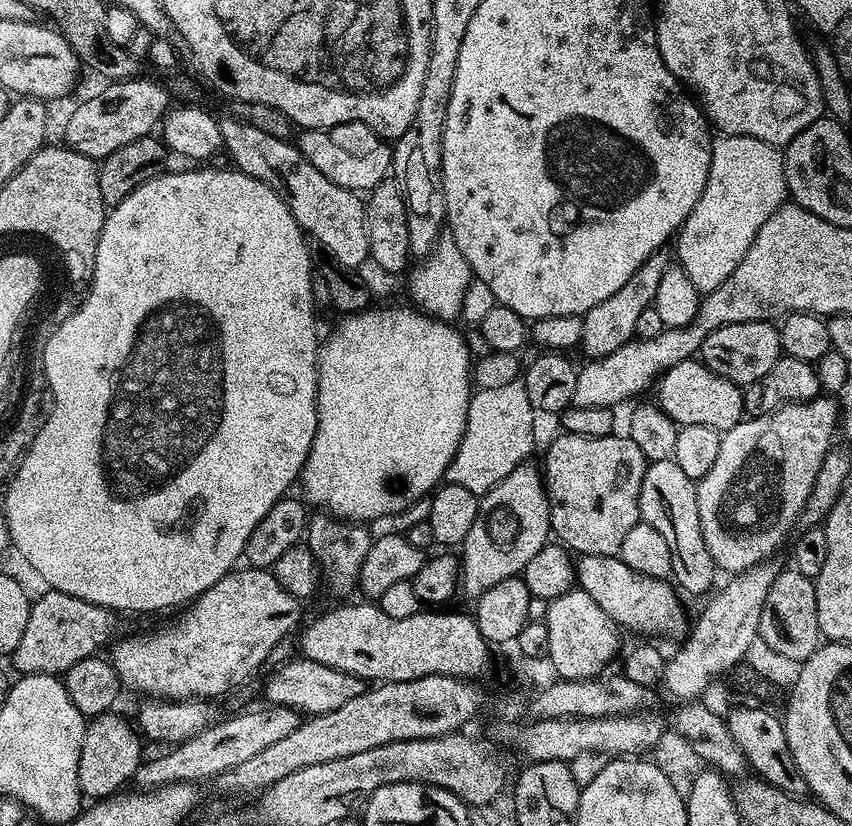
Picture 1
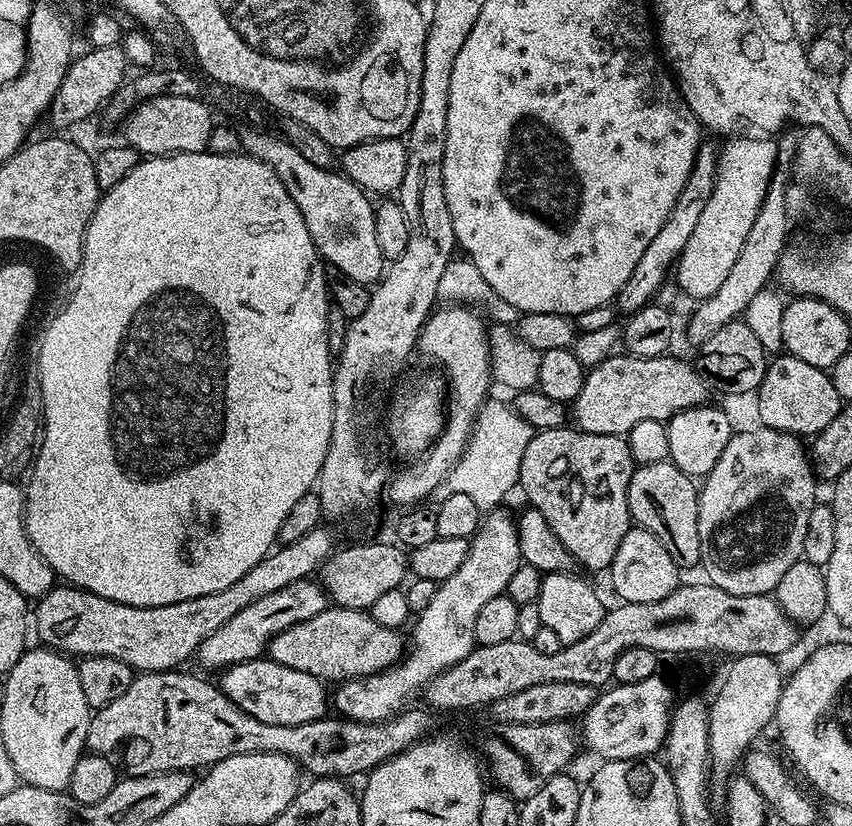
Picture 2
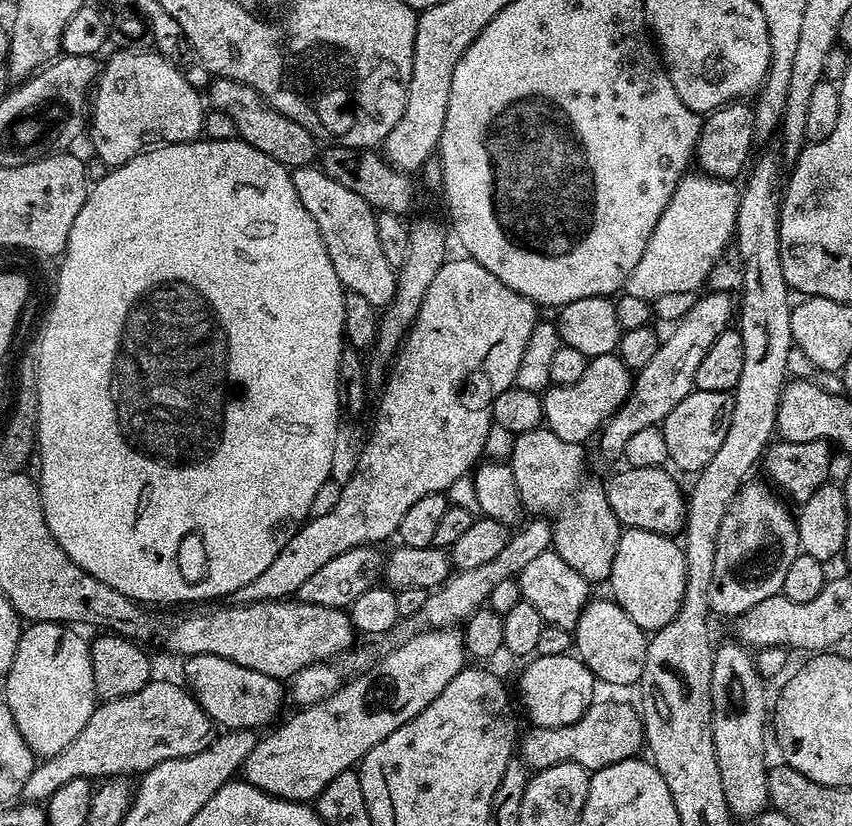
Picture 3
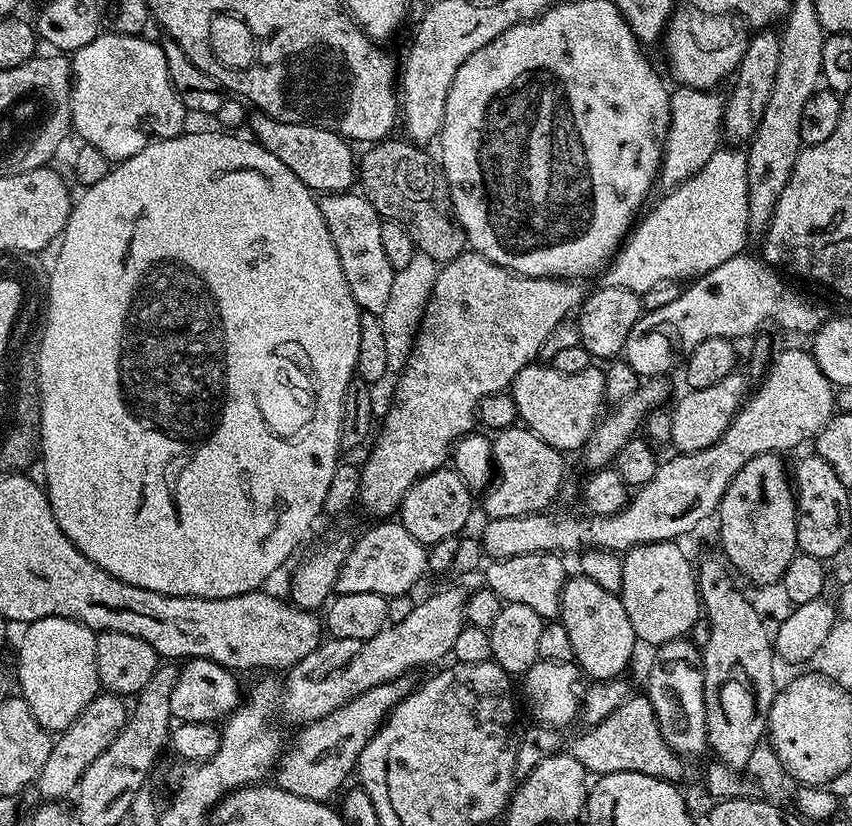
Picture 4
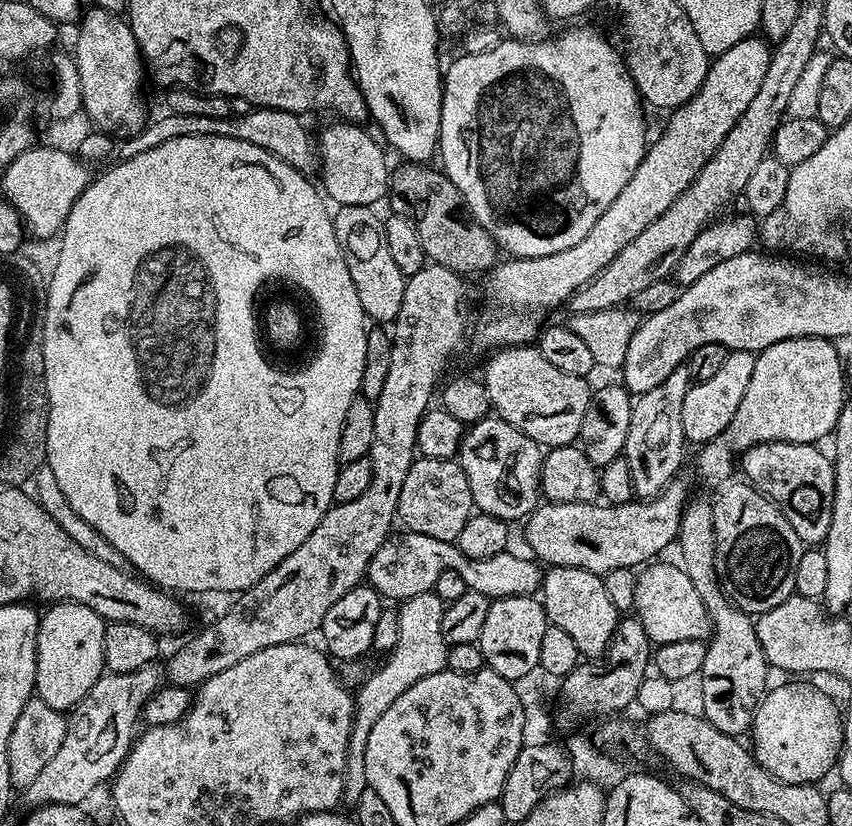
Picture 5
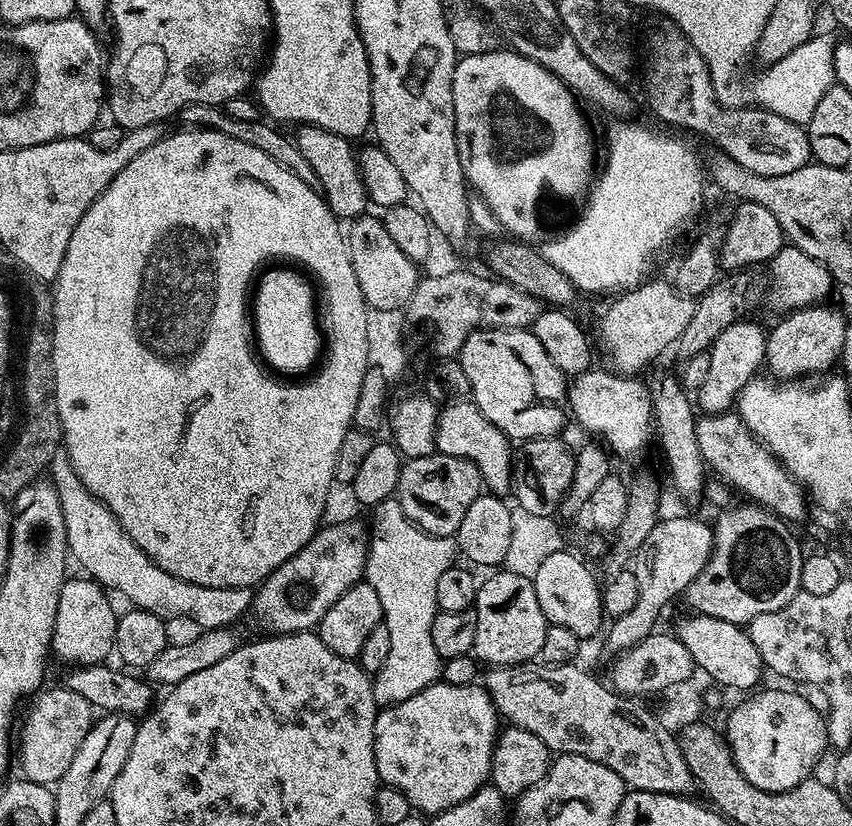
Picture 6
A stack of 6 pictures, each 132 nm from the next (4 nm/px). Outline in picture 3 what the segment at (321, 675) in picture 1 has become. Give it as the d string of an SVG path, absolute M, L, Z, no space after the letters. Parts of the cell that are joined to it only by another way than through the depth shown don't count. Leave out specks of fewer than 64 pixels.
M205 652L187 657L183 664L185 680L183 683L198 702L198 706L206 710L213 725L221 729L260 730L263 724L271 725L277 719L275 716L279 714L284 700L286 704L285 685L270 678L270 674L258 674L258 670L246 670L246 666L238 666L238 662L230 662L226 658L218 658L214 654Z

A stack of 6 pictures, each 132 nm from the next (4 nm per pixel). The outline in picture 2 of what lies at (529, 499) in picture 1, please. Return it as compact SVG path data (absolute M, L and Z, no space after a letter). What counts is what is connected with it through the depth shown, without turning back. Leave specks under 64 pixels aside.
M489 511L481 519L479 530L468 541L468 553L462 566L458 566L450 578L439 581L430 606L415 617L410 647L400 661L381 672L343 681L337 687L340 689L334 692L334 708L340 711L337 713L341 717L360 720L363 724L392 719L413 703L415 692L417 695L435 676L462 662L462 658L477 647L474 622L478 622L478 610L482 610L490 598L507 593L510 578L514 578L514 570L522 563L513 513L502 511Z

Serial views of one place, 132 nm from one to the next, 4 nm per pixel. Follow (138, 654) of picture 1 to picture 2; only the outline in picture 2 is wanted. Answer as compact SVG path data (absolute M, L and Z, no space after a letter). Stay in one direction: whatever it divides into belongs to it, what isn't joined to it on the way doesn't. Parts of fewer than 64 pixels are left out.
M312 578L290 582L290 586L265 594L258 598L258 602L250 602L250 606L234 614L226 626L218 626L218 630L202 642L198 661L204 668L223 670L247 660L259 660L265 655L268 644L282 634L282 630L290 630L290 626L298 626L298 622L306 622L306 618L314 618L314 614L322 614L322 610L329 607L330 601L323 584Z

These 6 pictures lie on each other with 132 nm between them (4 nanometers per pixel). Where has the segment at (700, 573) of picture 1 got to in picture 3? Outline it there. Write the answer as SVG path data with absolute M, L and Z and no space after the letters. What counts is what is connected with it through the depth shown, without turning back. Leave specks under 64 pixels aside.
M625 467L623 471L606 484L610 510L614 510L621 525L624 528L641 528L675 537L684 527L686 492L685 489L680 489L679 482L671 476L673 473L667 467Z

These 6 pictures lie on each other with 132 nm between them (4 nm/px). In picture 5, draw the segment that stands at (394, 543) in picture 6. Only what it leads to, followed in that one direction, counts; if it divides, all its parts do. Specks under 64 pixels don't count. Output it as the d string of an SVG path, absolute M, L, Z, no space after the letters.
M435 591L426 594L418 594L414 598L403 601L399 605L400 613L398 614L398 646L394 646L391 652L387 653L384 665L373 674L369 680L364 680L360 684L360 689L355 689L356 713L354 722L350 730L350 742L346 750L346 770L344 771L344 799L343 803L348 806L355 806L358 798L362 798L362 790L369 788L368 779L366 778L366 738L370 730L374 730L374 722L390 710L390 706L401 694L406 694L414 682L426 678L430 674L438 674L448 668L448 650L450 645L442 638L442 614L446 607L446 602L438 598Z

